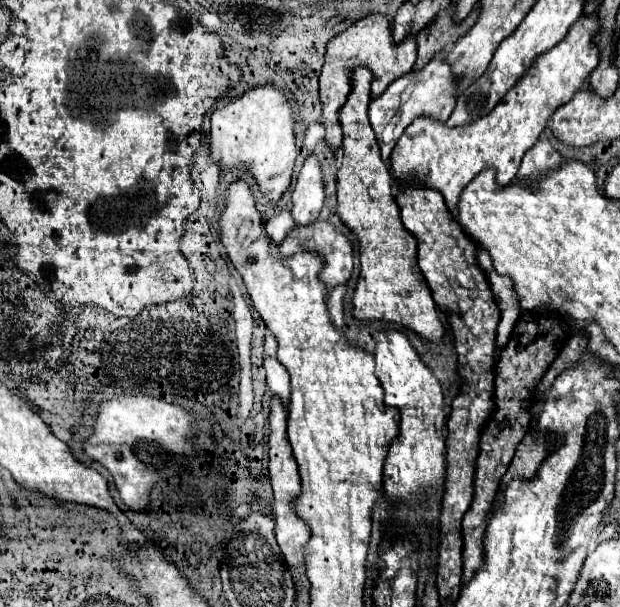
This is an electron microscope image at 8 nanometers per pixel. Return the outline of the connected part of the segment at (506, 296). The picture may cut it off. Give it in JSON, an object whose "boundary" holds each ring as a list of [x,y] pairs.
{"boundary":[[[478,247],[478,265],[486,271],[488,275],[488,281],[490,281],[490,289],[496,297],[496,303],[502,311],[502,319],[500,319],[500,325],[498,325],[498,347],[504,347],[510,333],[512,333],[512,327],[520,315],[520,305],[518,305],[518,297],[514,293],[514,287],[512,287],[512,279],[510,277],[502,277],[498,273],[494,273],[492,269],[492,261],[490,261],[490,255]]]}

